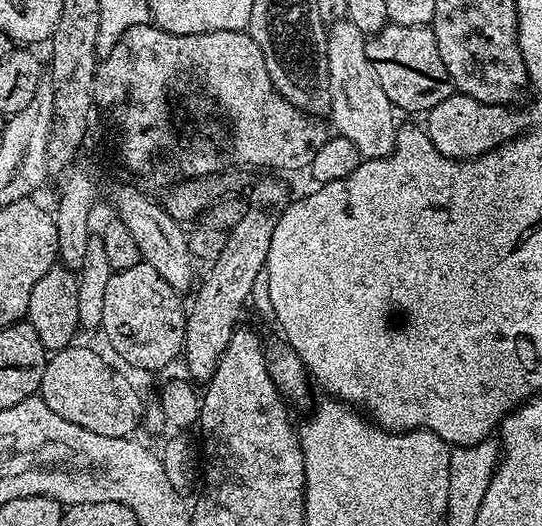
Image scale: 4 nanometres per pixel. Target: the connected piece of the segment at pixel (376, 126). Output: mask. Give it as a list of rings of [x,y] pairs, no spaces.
[[[341,20],[328,30],[328,67],[332,93],[330,119],[334,130],[336,125],[335,133],[350,140],[361,159],[386,157],[398,139],[397,115],[386,92],[382,92],[372,62],[366,56],[366,36],[353,22]]]

